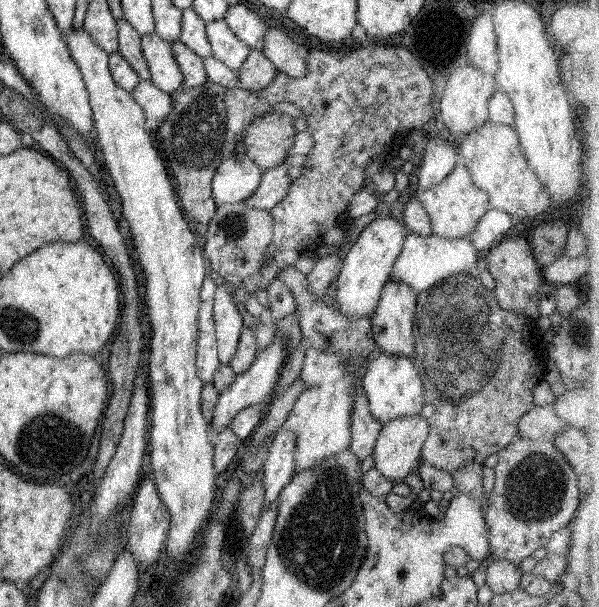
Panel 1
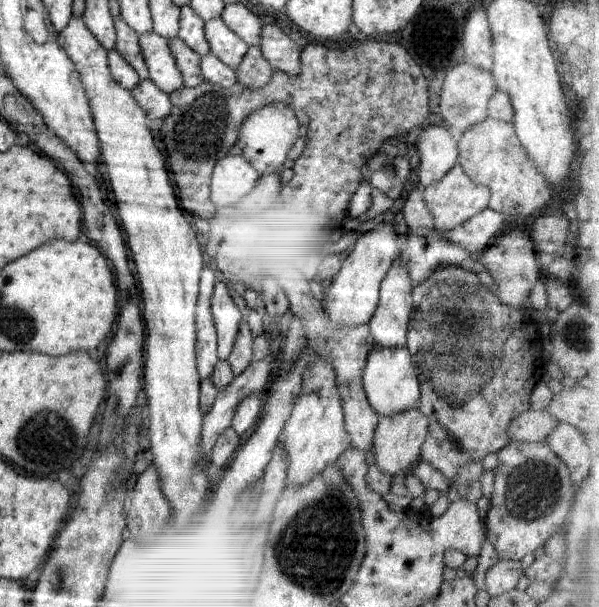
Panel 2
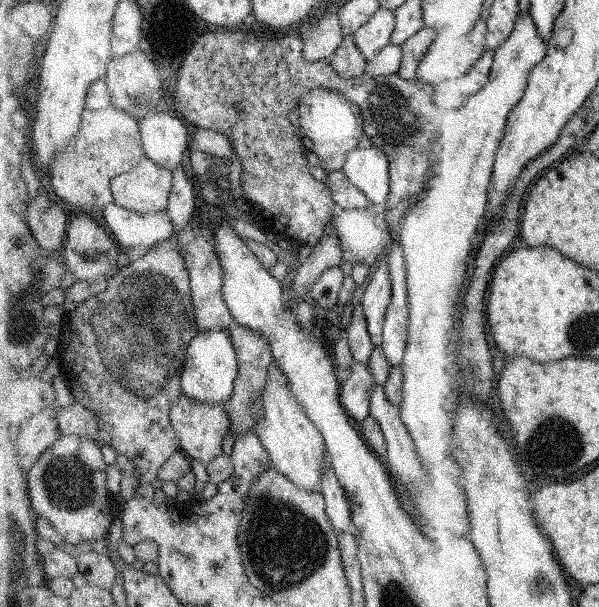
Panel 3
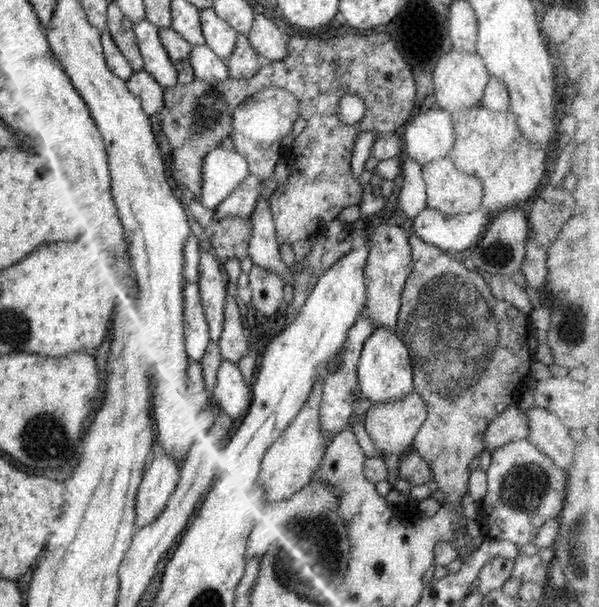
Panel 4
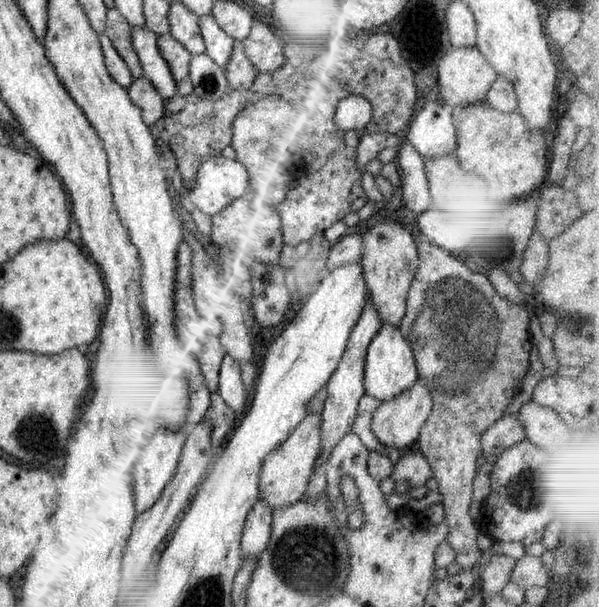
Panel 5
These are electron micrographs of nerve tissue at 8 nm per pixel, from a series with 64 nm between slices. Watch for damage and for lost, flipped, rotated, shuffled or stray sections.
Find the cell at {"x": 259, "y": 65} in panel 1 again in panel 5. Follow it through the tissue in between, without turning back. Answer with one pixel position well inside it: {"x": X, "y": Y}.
{"x": 241, "y": 74}

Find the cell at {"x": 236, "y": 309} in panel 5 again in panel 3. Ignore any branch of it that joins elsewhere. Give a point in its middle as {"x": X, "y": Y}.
{"x": 360, "y": 347}

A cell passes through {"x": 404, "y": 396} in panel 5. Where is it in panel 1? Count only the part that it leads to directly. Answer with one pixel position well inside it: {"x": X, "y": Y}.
{"x": 397, "y": 454}

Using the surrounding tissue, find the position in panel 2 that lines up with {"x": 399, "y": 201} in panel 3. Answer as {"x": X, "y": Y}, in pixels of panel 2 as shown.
{"x": 199, "y": 209}

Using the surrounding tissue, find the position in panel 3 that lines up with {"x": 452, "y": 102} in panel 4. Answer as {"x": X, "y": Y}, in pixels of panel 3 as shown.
{"x": 143, "y": 99}

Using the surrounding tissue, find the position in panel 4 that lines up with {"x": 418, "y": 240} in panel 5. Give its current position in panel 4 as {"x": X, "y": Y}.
{"x": 413, "y": 240}

